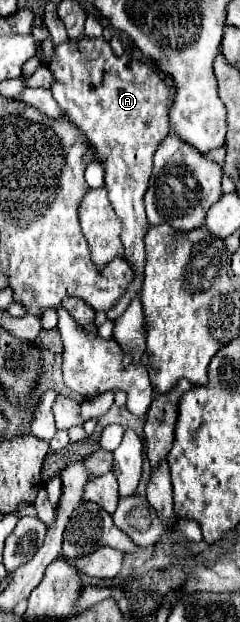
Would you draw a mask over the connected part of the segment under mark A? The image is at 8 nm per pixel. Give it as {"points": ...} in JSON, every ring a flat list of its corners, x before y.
{"points":[[80,38,62,42,54,48,54,56,44,62,52,74,52,96,68,114,86,138,94,146,102,166,106,170,106,188,114,212,122,220,122,246,126,248,126,262,136,276,144,274,146,250,144,236,148,232,144,212,144,192,152,172,154,148,168,136,168,106,172,92,164,78,148,66,128,54,114,56,110,44,104,38]]}

